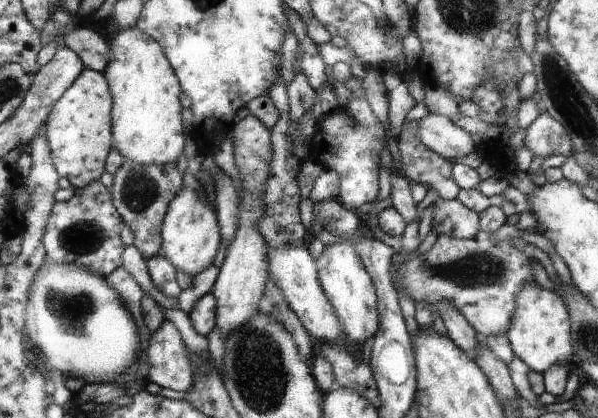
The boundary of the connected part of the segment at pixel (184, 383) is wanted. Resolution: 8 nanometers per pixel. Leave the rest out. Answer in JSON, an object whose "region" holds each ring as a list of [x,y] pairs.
{"region":[[[169,321],[153,332],[148,351],[148,379],[159,387],[187,391],[192,386],[192,363],[179,330]]]}

